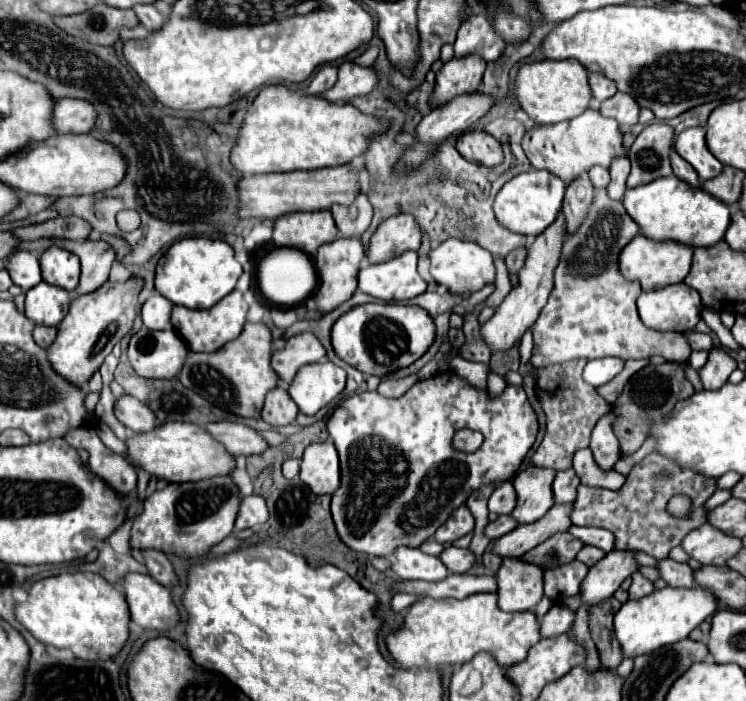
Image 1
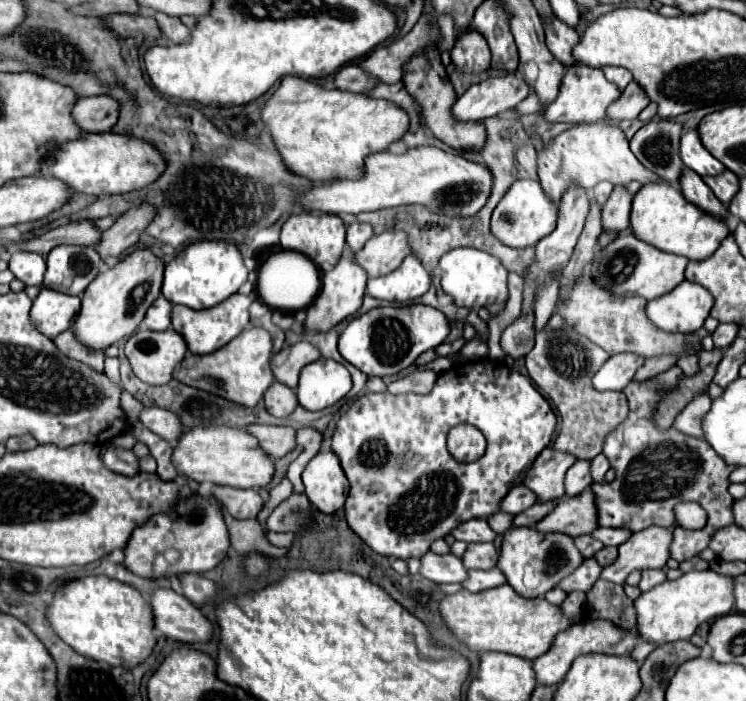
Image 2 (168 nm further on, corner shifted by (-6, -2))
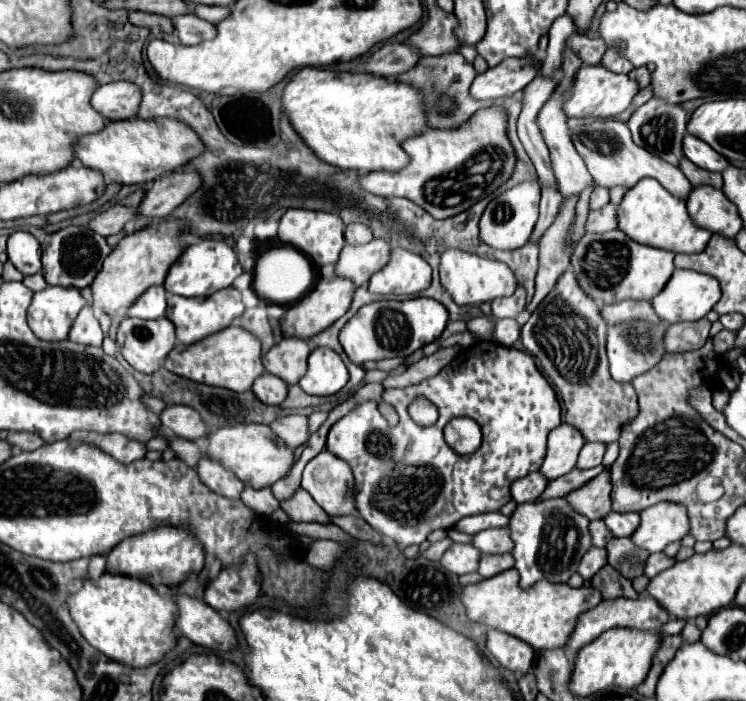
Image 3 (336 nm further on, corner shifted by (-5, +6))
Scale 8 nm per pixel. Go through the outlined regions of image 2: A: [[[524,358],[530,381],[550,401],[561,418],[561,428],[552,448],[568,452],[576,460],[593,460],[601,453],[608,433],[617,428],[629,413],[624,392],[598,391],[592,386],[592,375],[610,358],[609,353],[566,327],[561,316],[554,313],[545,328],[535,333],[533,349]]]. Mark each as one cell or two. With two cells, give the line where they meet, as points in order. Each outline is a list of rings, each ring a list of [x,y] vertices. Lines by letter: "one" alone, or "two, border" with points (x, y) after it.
A: one

